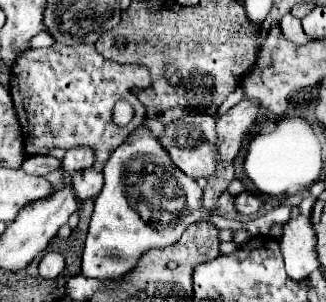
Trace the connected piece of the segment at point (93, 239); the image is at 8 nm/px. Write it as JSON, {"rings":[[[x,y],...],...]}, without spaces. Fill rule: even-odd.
{"rings":[[[139,126],[129,140],[125,140],[107,160],[105,168],[105,186],[101,190],[101,194],[95,198],[95,210],[91,216],[91,224],[89,224],[89,232],[87,232],[87,240],[85,240],[85,250],[83,250],[83,276],[87,278],[99,278],[99,280],[113,280],[113,278],[121,278],[123,274],[129,274],[135,266],[137,260],[153,248],[161,248],[161,246],[171,246],[179,240],[181,232],[199,220],[205,220],[211,216],[211,212],[207,208],[203,208],[201,204],[201,196],[203,196],[203,188],[197,186],[197,182],[193,178],[187,178],[185,174],[177,172],[177,166],[171,162],[171,156],[167,156],[167,152],[163,150],[163,146],[159,146],[159,140],[149,132],[149,128]],[[135,158],[143,158],[149,160],[151,164],[159,164],[157,170],[169,174],[173,180],[177,180],[179,184],[179,194],[195,198],[195,200],[183,200],[185,206],[185,214],[175,216],[171,222],[143,222],[141,216],[137,214],[137,210],[133,210],[133,206],[127,202],[127,196],[123,194],[123,186],[125,186],[125,174],[127,174],[127,160],[135,160]]]}

